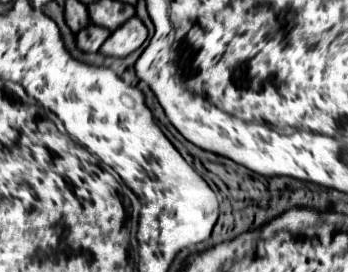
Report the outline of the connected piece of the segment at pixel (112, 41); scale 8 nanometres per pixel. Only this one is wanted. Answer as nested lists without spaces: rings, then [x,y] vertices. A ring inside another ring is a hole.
[[[133,16],[131,20],[127,20],[127,24],[123,24],[123,28],[115,30],[105,40],[99,52],[111,58],[125,58],[131,52],[135,52],[145,40],[147,40],[147,28],[137,16]]]

